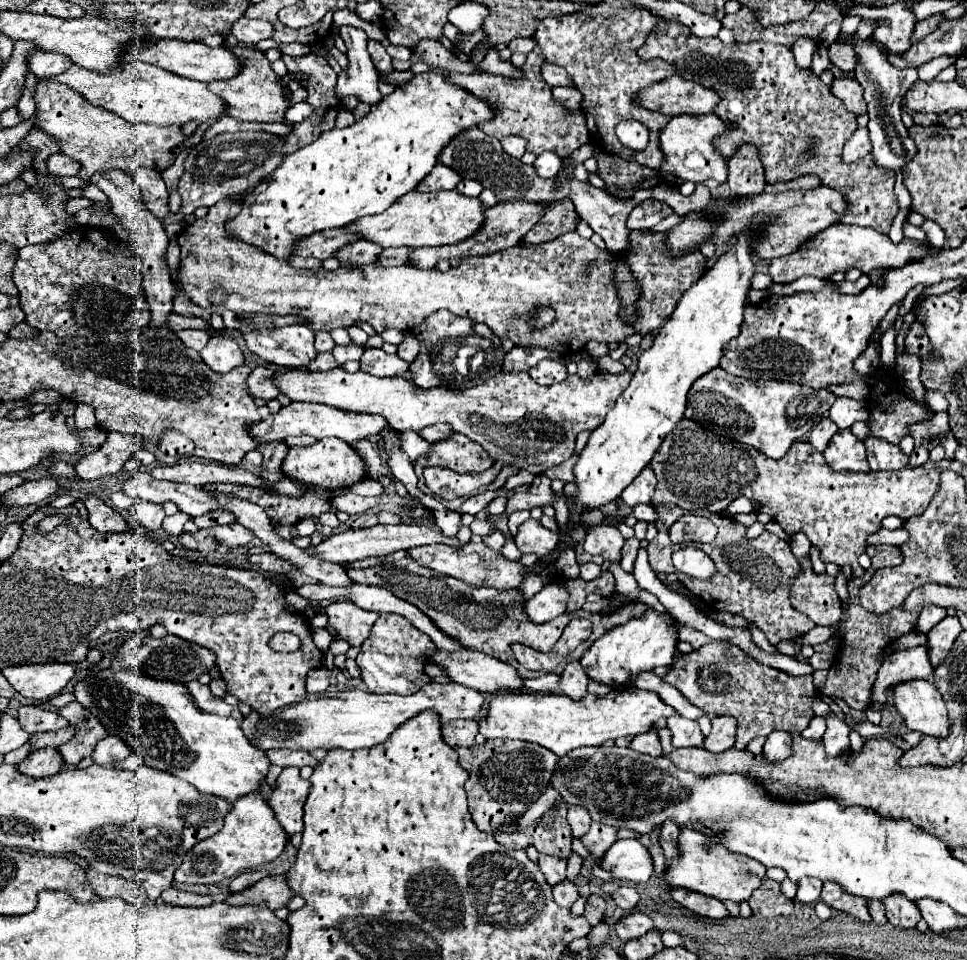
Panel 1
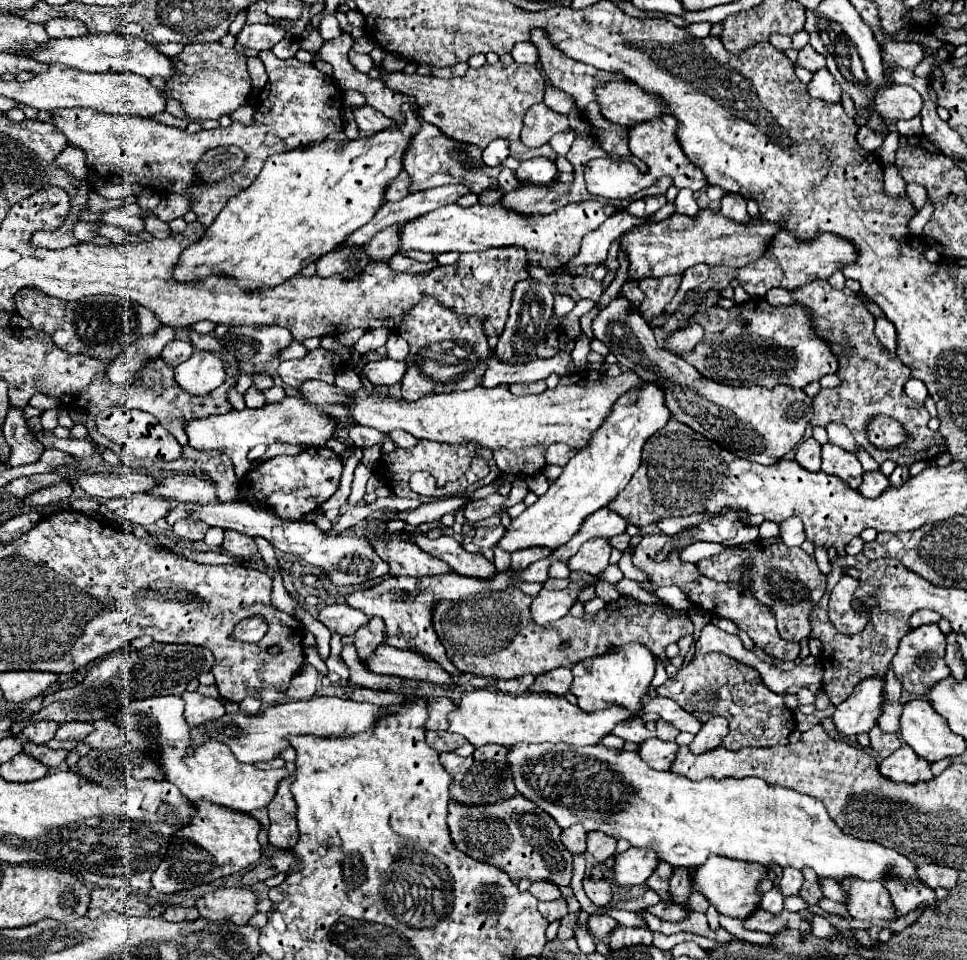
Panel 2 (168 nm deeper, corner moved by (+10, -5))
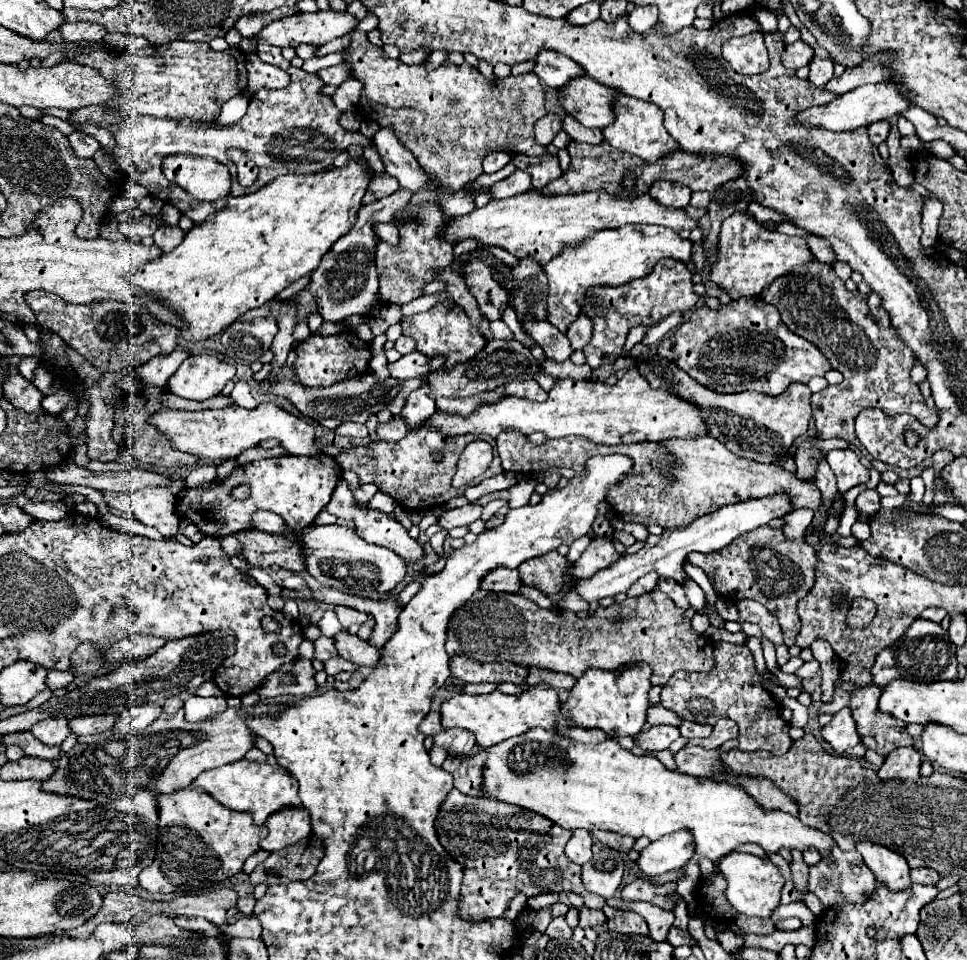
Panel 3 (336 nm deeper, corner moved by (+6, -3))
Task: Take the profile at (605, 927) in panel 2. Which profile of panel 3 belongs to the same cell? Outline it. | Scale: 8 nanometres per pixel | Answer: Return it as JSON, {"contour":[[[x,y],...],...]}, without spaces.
{"contour":[[[582,908],[580,910],[580,926],[582,928],[598,928],[606,924],[606,916],[600,910],[590,910],[590,908]]]}

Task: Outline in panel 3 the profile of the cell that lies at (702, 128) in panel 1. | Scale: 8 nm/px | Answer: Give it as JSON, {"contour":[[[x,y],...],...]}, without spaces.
{"contour":[[[622,94],[622,96],[618,96],[618,100],[614,104],[614,112],[616,112],[616,122],[602,130],[604,138],[610,142],[612,148],[630,152],[646,162],[656,162],[678,150],[678,142],[664,128],[664,112],[658,106],[646,104],[642,100],[634,100],[630,96]]]}

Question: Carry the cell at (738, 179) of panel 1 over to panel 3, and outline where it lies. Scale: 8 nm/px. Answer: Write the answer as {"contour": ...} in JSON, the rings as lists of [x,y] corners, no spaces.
{"contour":[[[734,212],[728,216],[722,222],[718,240],[718,256],[712,266],[710,280],[726,288],[734,300],[742,296],[760,296],[766,284],[772,284],[776,278],[790,274],[796,266],[808,266],[816,262],[816,256],[810,252],[804,238],[772,234],[746,212]]]}

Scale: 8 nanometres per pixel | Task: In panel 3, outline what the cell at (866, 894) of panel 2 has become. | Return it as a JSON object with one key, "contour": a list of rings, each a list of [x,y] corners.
{"contour":[[[834,848],[834,856],[830,860],[822,858],[820,864],[810,866],[810,892],[814,892],[826,908],[838,906],[838,904],[862,904],[866,902],[878,886],[878,880],[870,868],[866,868],[862,856],[858,856],[856,850],[844,852],[840,848]]]}

